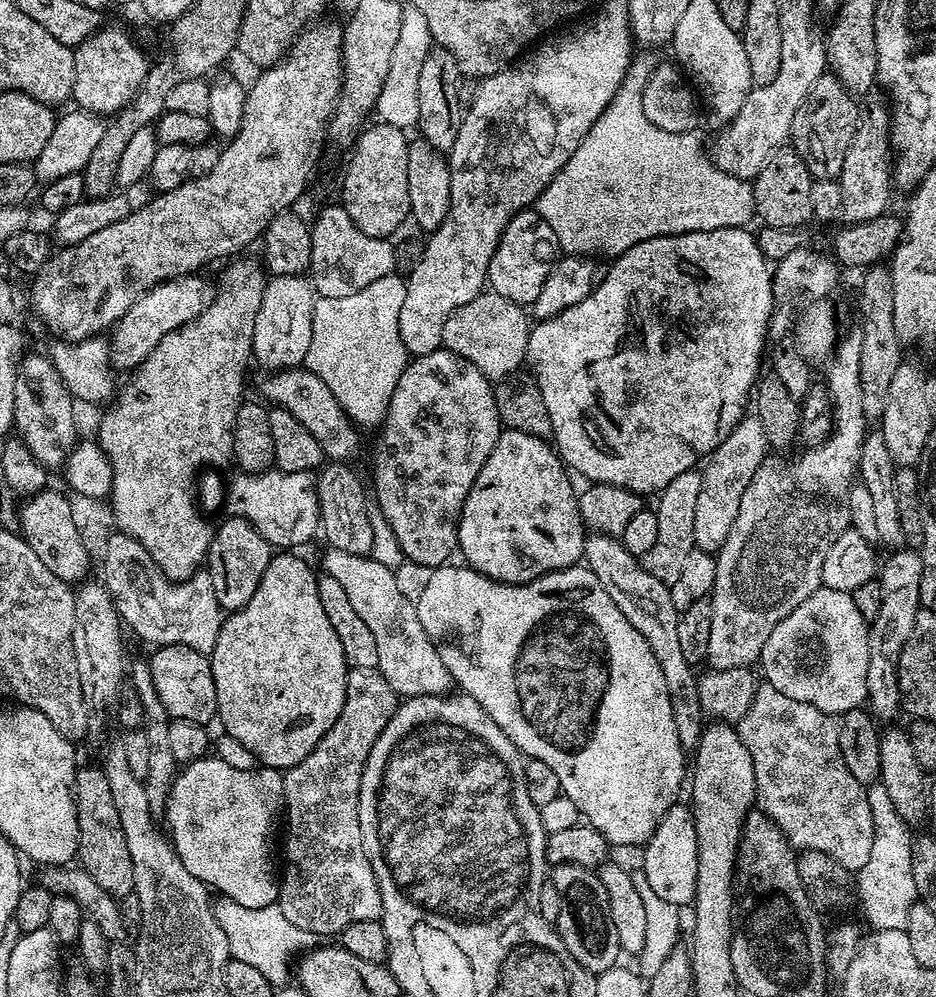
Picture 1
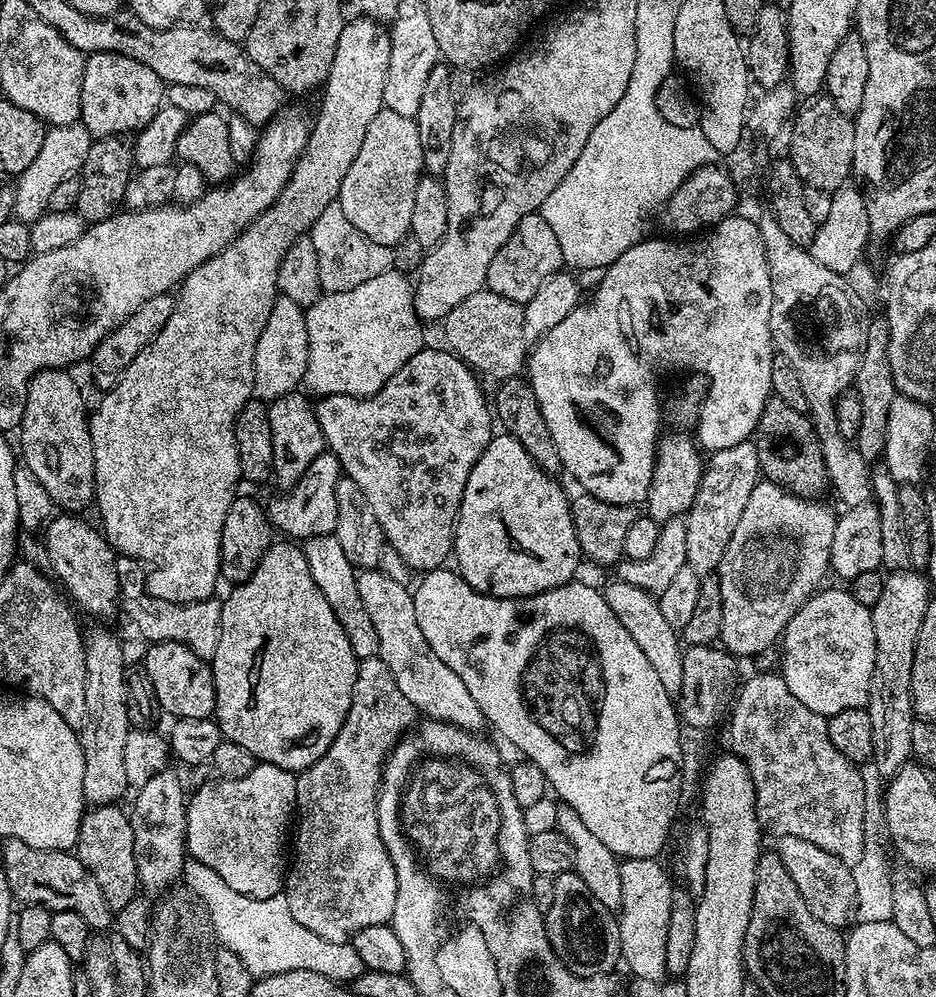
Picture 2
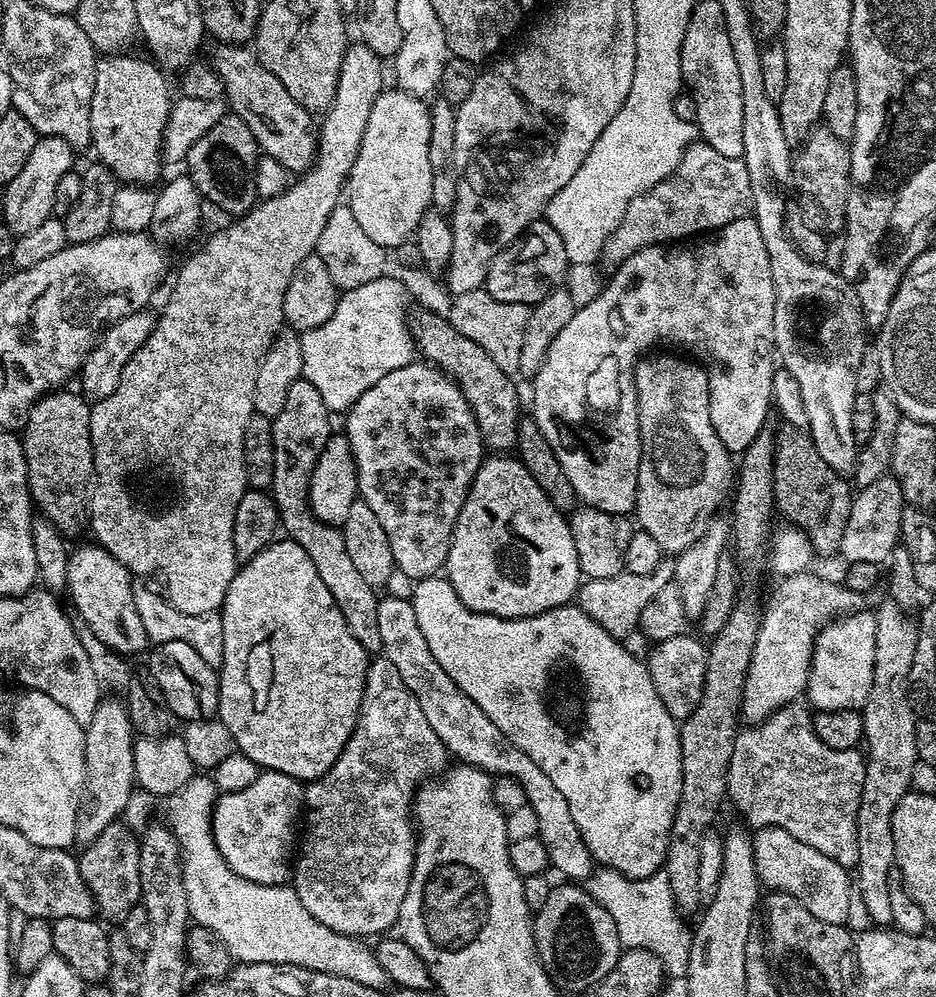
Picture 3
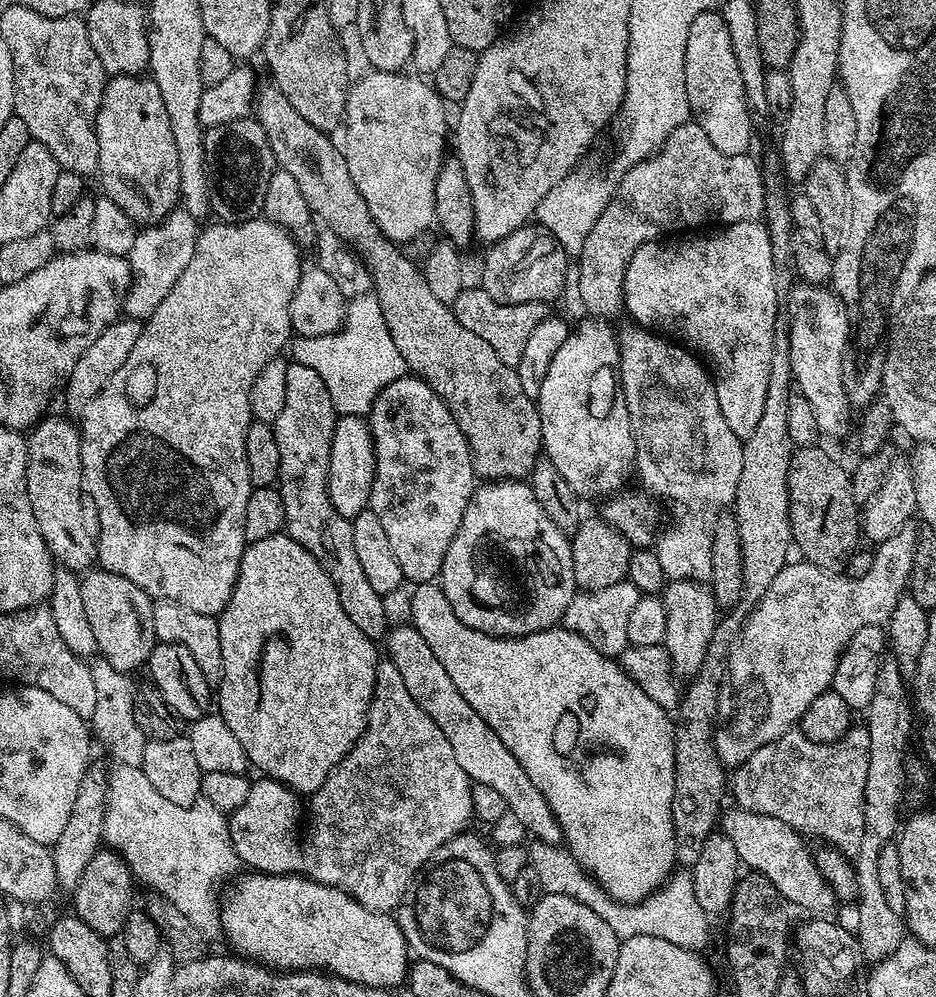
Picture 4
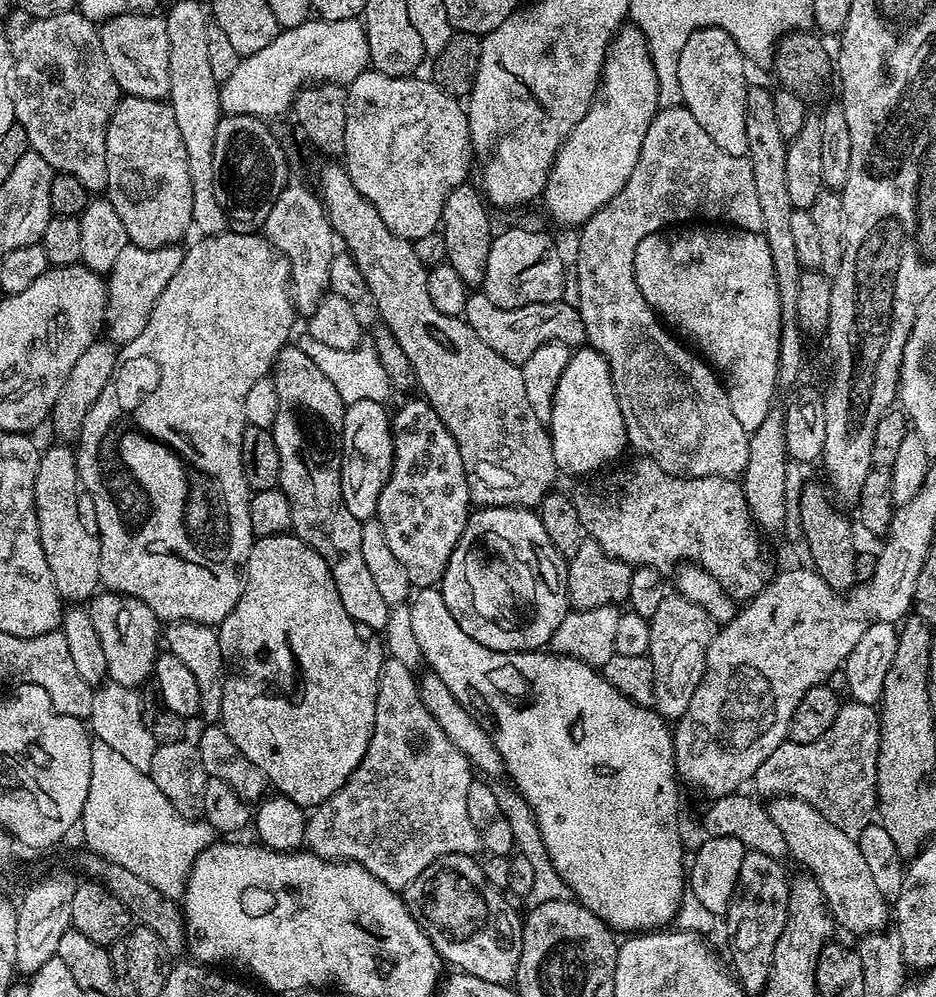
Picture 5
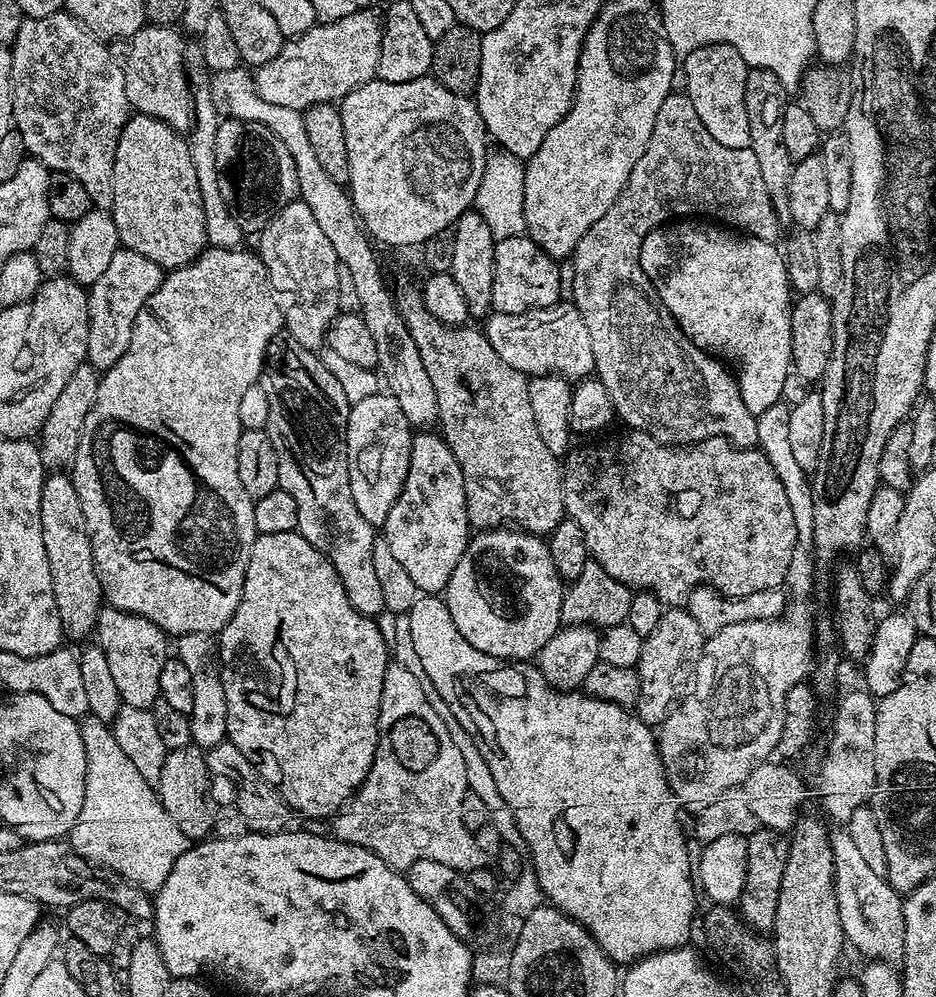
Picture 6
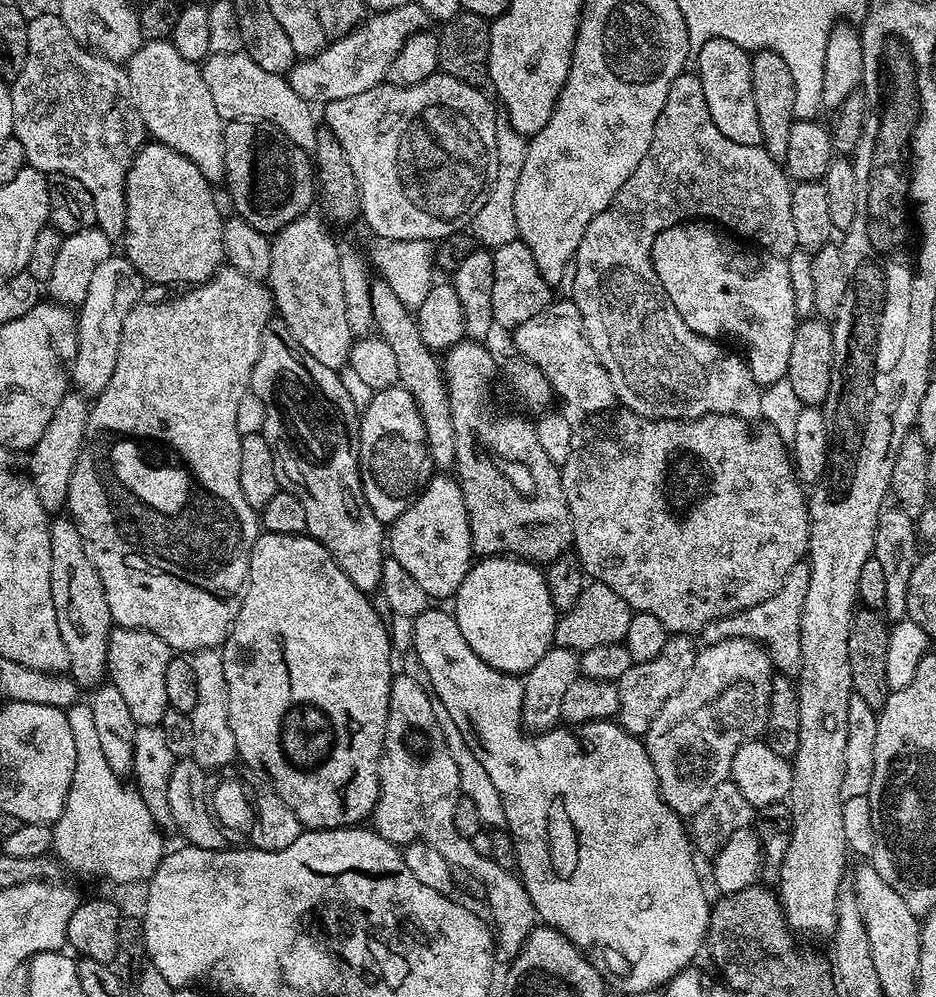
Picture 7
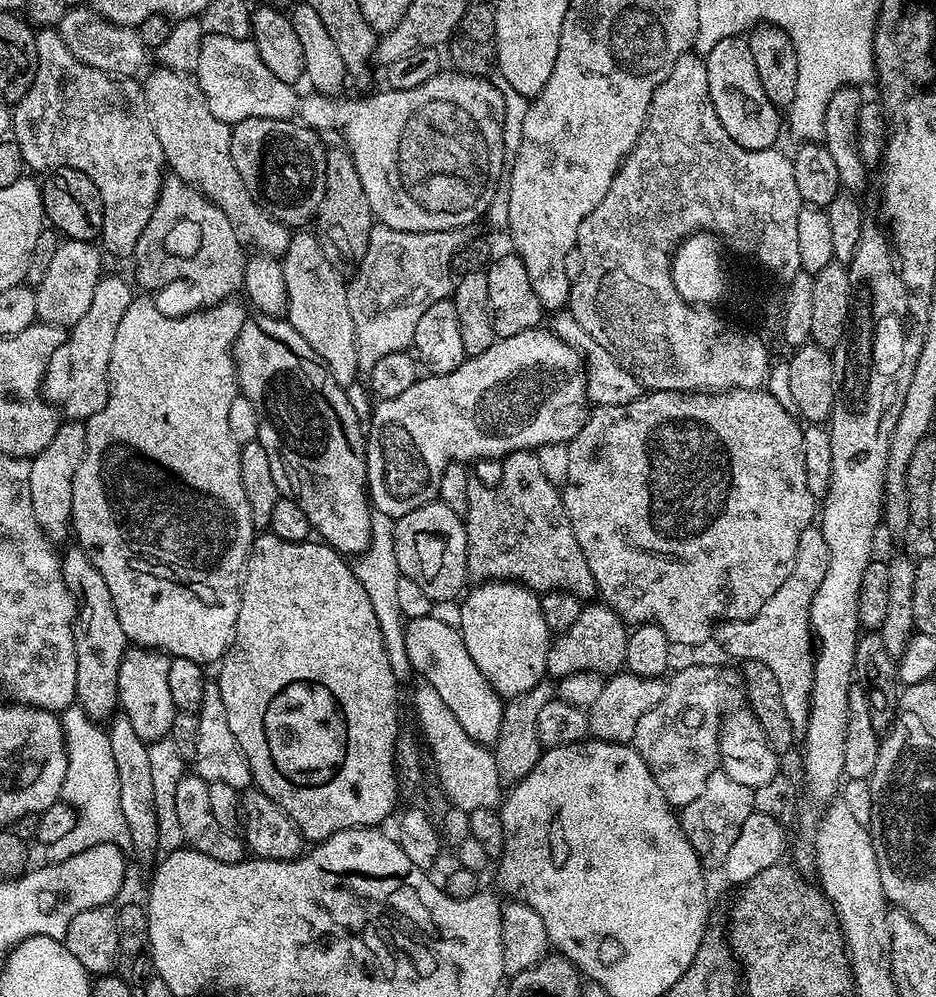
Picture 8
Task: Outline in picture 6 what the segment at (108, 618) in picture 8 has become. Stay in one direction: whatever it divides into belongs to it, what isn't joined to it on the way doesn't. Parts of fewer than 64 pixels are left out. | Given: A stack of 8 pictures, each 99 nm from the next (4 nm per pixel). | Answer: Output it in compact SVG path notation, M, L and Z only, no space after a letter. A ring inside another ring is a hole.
M60 470L45 475L40 517L42 546L46 546L46 558L50 562L54 602L58 602L58 618L62 622L62 630L69 641L87 641L96 631L96 619L102 607L104 591L96 573L86 514L82 514L82 501L78 498L78 490L74 490L71 475Z

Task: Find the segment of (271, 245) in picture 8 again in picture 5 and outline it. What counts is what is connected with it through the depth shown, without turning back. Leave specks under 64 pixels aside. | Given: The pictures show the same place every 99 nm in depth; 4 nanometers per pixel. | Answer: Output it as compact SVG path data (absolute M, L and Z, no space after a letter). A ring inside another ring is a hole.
M131 12L115 16L99 25L102 54L110 62L110 74L114 74L116 84L125 96L164 100L170 90L170 38L166 35L166 19L160 14Z

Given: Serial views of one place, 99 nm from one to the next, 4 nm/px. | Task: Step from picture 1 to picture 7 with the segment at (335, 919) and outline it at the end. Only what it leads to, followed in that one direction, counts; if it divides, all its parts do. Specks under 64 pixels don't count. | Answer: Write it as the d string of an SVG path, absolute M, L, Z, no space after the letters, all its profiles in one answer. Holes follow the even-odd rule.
M393 675L384 749L380 755L380 793L370 817L371 827L397 846L417 842L434 846L453 869L461 868L462 873L484 882L497 953L511 962L538 927L534 902L530 902L530 894L526 894L526 886L516 872L502 870L491 856L478 854L471 839L454 830L454 806L461 795L458 766L448 748L447 735L438 726L438 718L434 718L430 696L414 678Z

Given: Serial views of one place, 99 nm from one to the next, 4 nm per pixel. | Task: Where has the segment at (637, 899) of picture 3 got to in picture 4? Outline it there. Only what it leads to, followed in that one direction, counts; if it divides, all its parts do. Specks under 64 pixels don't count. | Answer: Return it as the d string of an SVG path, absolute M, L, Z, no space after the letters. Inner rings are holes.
M541 842L533 845L530 848L530 866L539 875L544 893L562 894L565 898L574 898L574 902L582 902L582 906L594 910L594 914L598 914L598 918L602 918L602 922L606 922L606 926L610 926L610 930L614 930L621 941L635 936L653 936L666 938L666 942L674 942L674 946L703 949L703 944L708 940L710 913L698 906L691 871L673 871L657 892L650 893L636 904L623 904L584 871L584 867L573 858L567 847Z

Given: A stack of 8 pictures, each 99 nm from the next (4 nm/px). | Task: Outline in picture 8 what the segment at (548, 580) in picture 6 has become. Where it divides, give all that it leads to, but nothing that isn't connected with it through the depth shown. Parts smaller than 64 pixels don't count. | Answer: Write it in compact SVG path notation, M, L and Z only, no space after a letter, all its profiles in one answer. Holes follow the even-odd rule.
M484 582L477 588L480 588L477 592L467 593L468 601L461 606L458 619L458 627L470 650L470 658L474 658L478 670L484 672L490 686L501 698L526 694L526 690L542 683L542 674L548 670L550 633L546 618L540 616L539 599L534 598L533 593L526 590L524 585L511 582Z

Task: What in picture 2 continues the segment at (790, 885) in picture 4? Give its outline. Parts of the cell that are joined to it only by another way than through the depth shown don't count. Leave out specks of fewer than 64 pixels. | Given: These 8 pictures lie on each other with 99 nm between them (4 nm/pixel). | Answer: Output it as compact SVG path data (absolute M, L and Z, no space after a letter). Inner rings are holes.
M781 836L774 850L782 858L782 866L790 873L790 878L798 886L798 894L802 894L802 902L810 906L810 914L818 918L818 922L826 922L826 926L844 930L857 923L856 891L854 878L849 865L843 864L834 854L826 854L822 846L814 846L814 842L806 842L806 838Z

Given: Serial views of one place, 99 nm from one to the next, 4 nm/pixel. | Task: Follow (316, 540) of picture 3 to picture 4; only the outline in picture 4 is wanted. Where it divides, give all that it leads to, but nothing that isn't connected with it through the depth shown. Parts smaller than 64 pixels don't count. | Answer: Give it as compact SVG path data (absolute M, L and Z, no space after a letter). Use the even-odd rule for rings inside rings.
M289 363L286 370L286 406L282 406L282 414L278 414L274 425L278 455L282 458L278 487L284 507L284 528L287 535L310 550L310 554L318 558L322 570L330 574L330 582L334 582L334 590L338 590L342 610L346 610L350 622L354 622L366 638L380 642L390 628L386 610L382 610L382 596L374 590L374 586L370 586L358 562L352 521L334 510L334 502L330 502L328 493L330 450L337 419L338 413L330 402L326 382L322 382L310 366Z

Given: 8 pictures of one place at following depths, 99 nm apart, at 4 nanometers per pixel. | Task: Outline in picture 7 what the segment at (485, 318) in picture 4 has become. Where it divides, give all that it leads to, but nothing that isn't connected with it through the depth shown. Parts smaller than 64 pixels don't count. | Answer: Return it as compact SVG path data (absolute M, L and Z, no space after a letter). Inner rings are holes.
M560 298L548 305L546 310L534 314L511 333L512 340L521 357L538 366L552 383L552 391L560 396L576 412L603 414L613 407L614 397L610 374L602 366L598 354L590 346L580 327L578 306L570 298Z

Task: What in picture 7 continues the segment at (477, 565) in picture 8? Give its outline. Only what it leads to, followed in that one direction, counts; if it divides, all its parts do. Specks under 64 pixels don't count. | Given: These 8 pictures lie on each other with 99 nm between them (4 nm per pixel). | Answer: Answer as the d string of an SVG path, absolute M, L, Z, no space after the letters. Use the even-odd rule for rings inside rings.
M467 338L460 341L450 349L447 349L442 356L442 367L444 379L448 386L448 401L450 402L450 418L454 422L454 454L456 463L454 465L455 479L460 481L462 498L466 506L466 514L470 522L470 538L472 539L472 550L480 558L496 558L503 554L508 558L519 558L530 560L533 565L547 566L552 561L565 555L573 547L572 539L572 515L566 502L566 494L562 490L562 478L560 469L554 462L550 462L550 454L546 454L545 448L538 443L535 423L530 419L523 420L520 416L500 416L498 409L492 405L492 383L496 380L496 360L492 357L492 352L483 343L469 340Z

